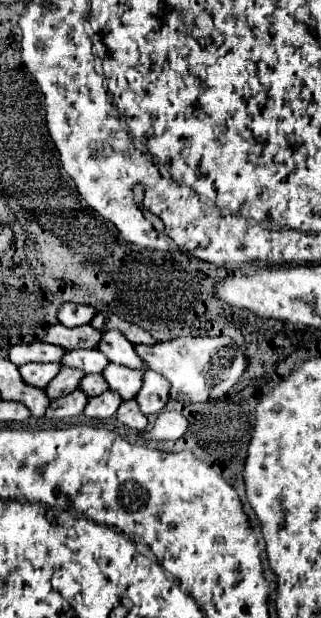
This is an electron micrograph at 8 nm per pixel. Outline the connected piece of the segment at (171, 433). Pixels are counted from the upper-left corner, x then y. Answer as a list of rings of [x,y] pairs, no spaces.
[[[158,415],[154,429],[150,431],[150,439],[160,441],[178,441],[188,431],[188,421],[182,415]]]

